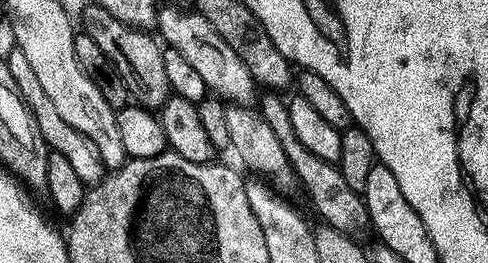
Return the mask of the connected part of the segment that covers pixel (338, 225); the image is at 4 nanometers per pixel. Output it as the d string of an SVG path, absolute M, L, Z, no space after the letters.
M277 93L262 94L259 99L259 112L283 145L283 153L287 153L287 161L291 161L291 169L297 174L300 190L305 190L306 197L313 202L313 207L324 226L339 229L339 233L350 237L361 237L359 235L365 230L368 232L371 227L367 205L361 192L351 189L351 185L343 181L343 173L335 163L323 161L323 157L315 157L315 153L300 144L299 137L295 137L295 129L291 126L288 102L281 98Z

